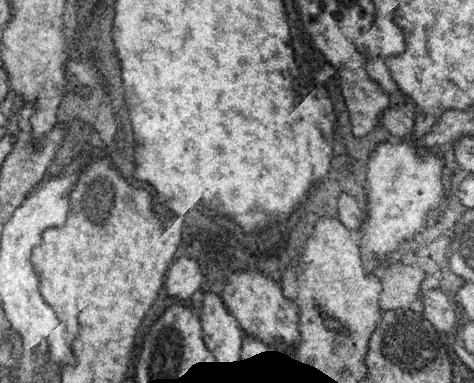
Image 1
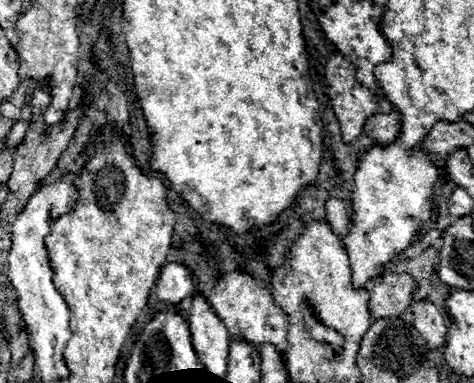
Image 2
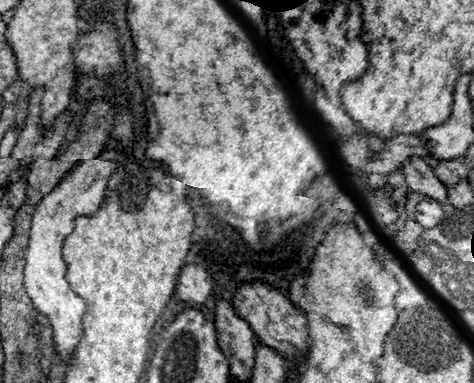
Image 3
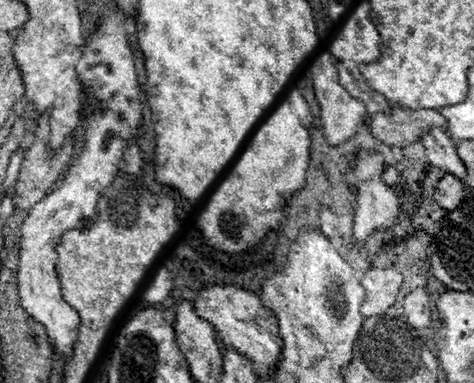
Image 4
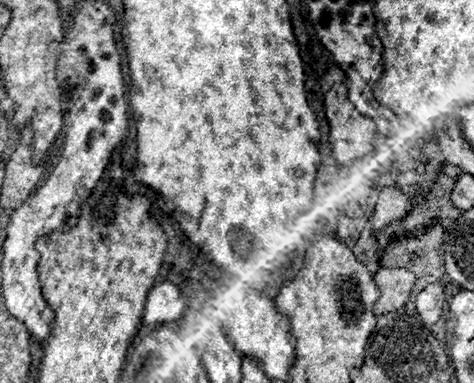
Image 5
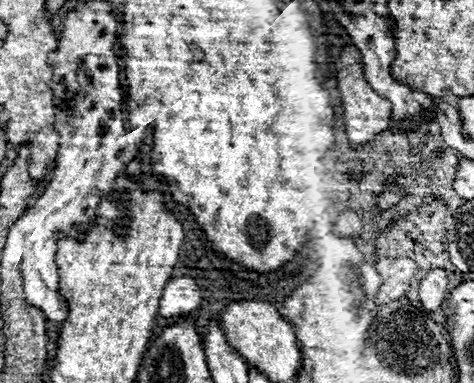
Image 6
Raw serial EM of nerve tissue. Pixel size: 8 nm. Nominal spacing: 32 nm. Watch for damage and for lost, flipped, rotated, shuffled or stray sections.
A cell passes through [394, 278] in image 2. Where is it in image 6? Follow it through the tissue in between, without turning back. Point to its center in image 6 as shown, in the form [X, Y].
[397, 273]

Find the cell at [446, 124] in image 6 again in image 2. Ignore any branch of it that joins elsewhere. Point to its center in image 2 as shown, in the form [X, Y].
[461, 168]

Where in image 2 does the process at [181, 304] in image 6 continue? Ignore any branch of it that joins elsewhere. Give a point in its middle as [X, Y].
[175, 283]

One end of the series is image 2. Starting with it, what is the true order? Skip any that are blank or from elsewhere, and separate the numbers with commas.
2, 1, 3, 4, 5, 6

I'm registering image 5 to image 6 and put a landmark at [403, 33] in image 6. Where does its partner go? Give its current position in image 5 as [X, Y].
[388, 56]

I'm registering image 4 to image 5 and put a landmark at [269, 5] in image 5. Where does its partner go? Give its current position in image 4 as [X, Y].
[292, 9]

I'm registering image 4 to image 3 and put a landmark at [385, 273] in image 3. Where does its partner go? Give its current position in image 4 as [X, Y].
[352, 277]

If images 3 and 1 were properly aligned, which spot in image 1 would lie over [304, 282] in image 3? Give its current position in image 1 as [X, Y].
[297, 276]

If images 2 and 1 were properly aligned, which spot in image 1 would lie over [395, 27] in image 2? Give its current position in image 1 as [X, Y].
[406, 18]

